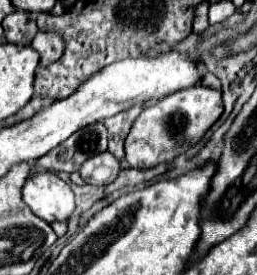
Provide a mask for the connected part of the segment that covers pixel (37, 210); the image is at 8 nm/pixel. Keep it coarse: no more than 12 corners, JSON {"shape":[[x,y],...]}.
{"shape":[[49,170],[31,174],[21,194],[45,222],[75,210],[69,184]]}

